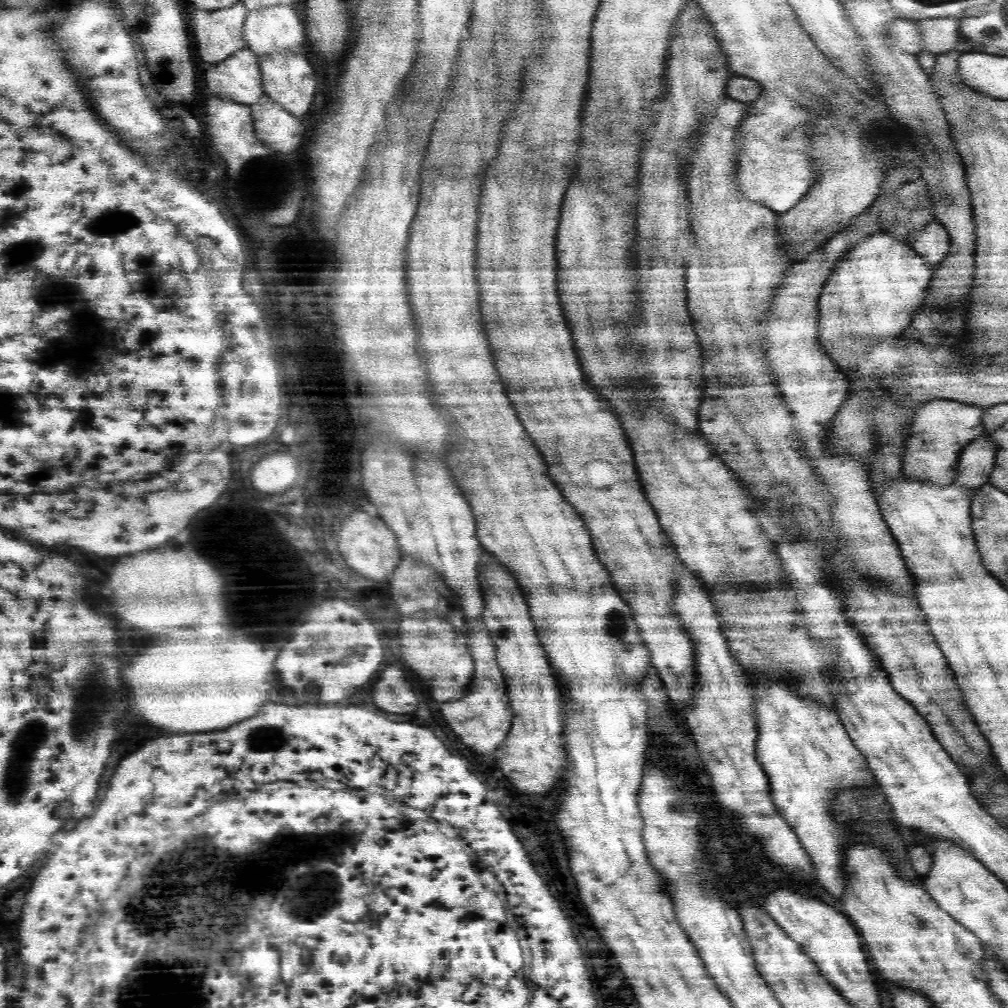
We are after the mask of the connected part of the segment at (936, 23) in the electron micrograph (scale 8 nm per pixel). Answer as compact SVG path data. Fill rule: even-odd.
M932 18L920 19L918 21L918 32L922 37L922 48L924 51L937 56L954 50L954 44L963 38L960 34L958 22L960 18Z

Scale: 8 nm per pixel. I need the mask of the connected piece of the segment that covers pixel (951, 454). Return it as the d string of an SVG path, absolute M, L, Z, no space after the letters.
M930 399L922 404L912 417L911 436L904 452L905 478L936 487L954 484L963 449L976 437L985 434L980 420L982 409L957 400Z

